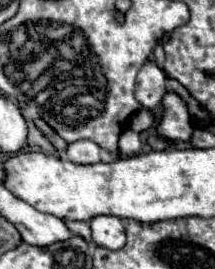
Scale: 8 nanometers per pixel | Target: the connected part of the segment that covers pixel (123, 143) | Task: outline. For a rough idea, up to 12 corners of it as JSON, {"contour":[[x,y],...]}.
{"contour":[[122,131],[118,145],[122,155],[136,155],[142,147],[138,133]]}

